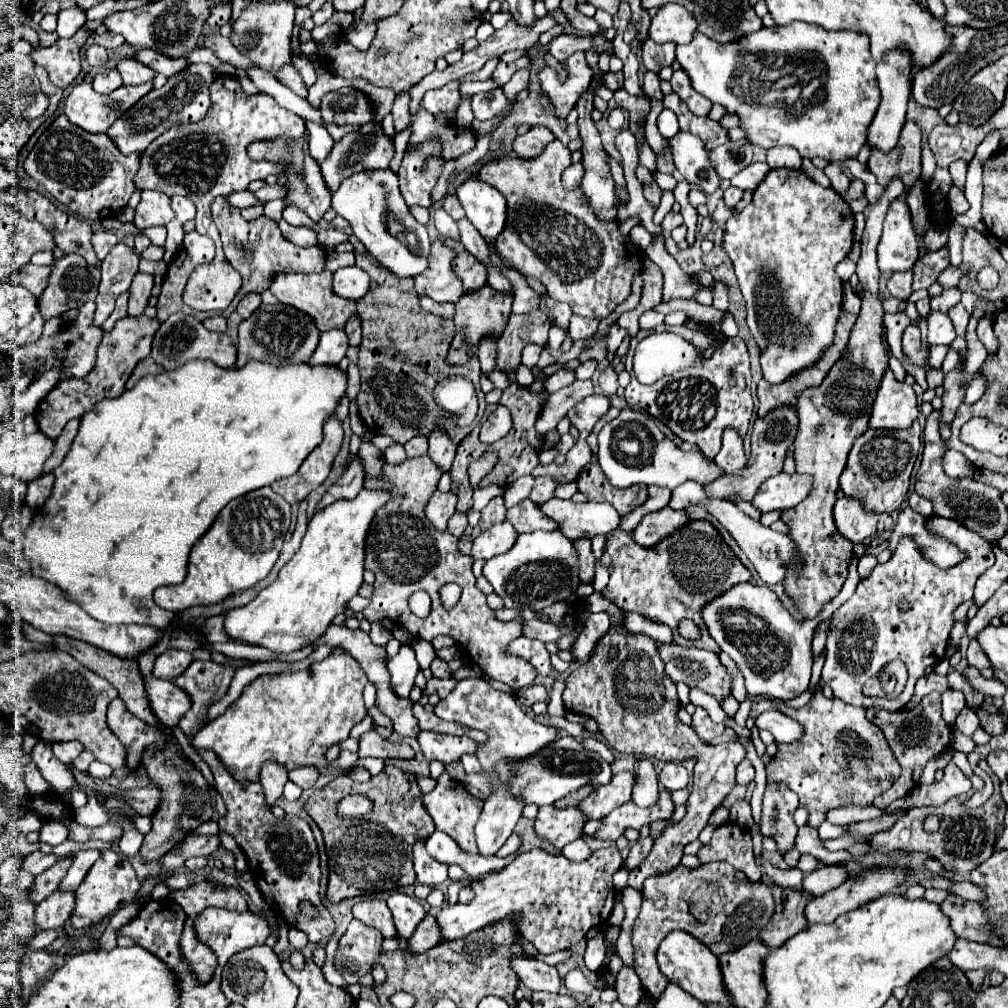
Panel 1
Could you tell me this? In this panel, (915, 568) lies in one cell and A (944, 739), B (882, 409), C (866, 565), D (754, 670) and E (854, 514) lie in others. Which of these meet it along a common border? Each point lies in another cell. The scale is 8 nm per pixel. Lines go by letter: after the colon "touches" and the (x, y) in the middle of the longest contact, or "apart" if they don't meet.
A: touches (885, 708)
B: apart
C: touches (871, 572)
D: touches (847, 600)
E: apart

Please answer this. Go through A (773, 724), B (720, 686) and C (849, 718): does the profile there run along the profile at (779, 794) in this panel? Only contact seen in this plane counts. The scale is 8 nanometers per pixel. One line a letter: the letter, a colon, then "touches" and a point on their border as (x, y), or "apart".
A: apart
B: apart
C: touches (788, 788)

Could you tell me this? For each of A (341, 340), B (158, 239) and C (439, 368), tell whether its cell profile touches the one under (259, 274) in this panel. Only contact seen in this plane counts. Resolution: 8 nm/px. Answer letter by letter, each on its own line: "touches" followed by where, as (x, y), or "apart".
A: apart
B: apart
C: apart

